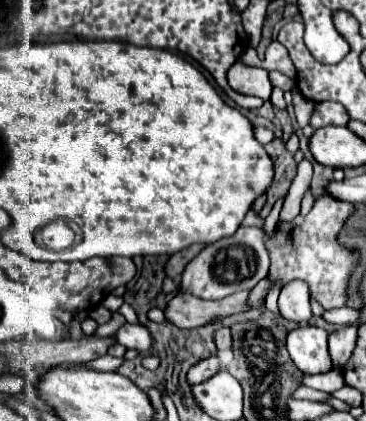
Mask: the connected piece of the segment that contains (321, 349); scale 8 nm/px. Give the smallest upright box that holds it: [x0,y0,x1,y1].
[287,325,333,373]

